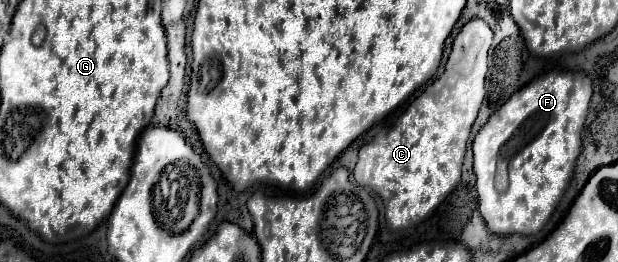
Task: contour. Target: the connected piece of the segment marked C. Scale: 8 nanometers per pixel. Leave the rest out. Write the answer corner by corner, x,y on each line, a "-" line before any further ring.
471,19
463,25
453,41
451,55
445,71
433,83
429,83
421,95
407,107
393,128
387,128
359,149
359,161
353,171
355,183
373,189
385,203
385,219
393,229
405,229
421,223
461,181
461,165
469,139
471,125
485,99
485,75
487,75
487,53
493,41
493,31
483,19

